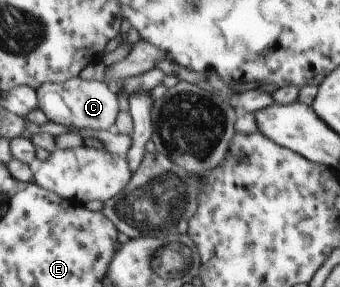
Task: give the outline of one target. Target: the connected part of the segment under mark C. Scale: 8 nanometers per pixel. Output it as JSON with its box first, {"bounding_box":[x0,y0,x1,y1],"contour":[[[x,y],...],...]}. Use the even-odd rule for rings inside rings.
{"bounding_box":[37,78,121,130],"contour":[[[71,78],[63,84],[49,83],[43,84],[37,88],[37,98],[39,100],[39,109],[43,110],[50,121],[62,126],[76,130],[107,130],[113,129],[115,122],[118,122],[121,108],[119,108],[119,95],[114,87],[106,82],[97,82],[96,80],[81,80]]]}

